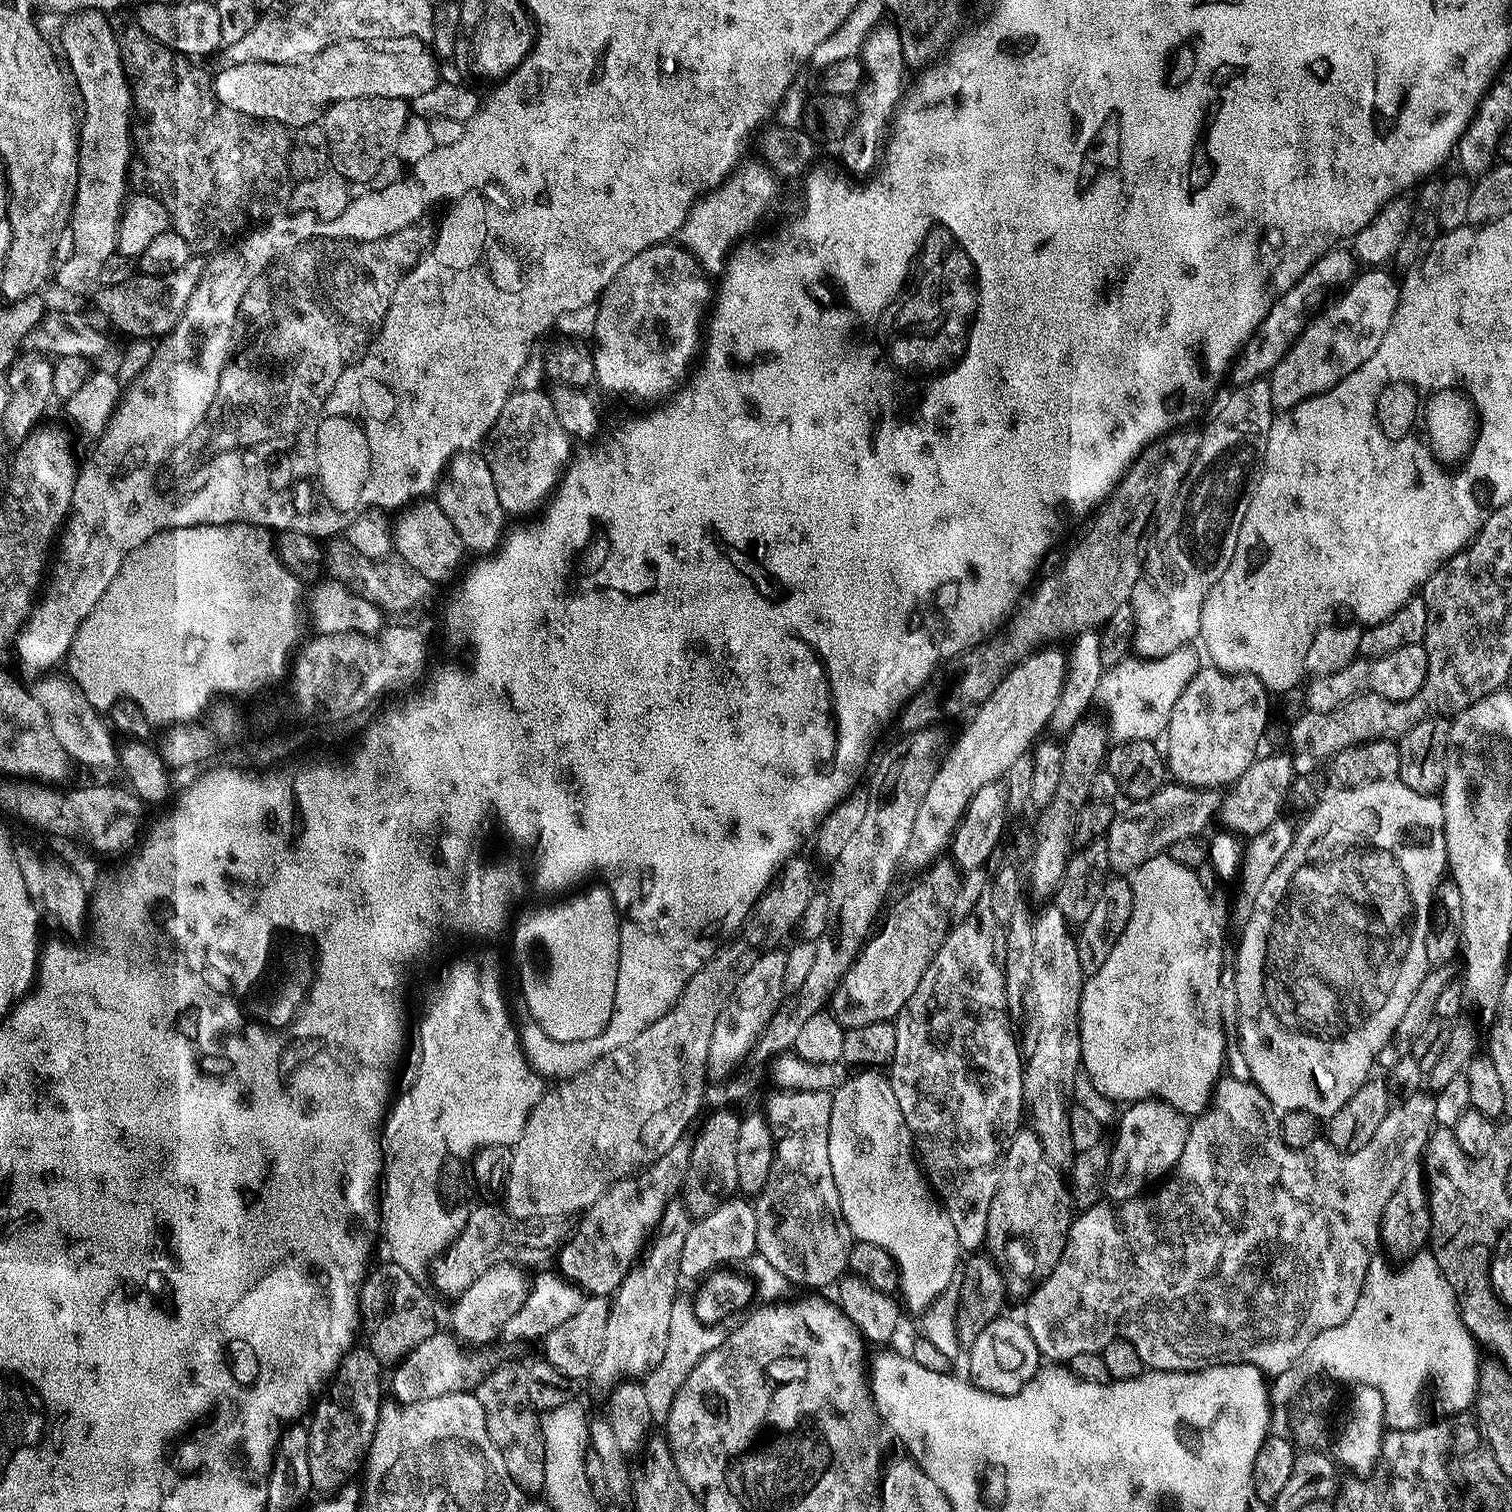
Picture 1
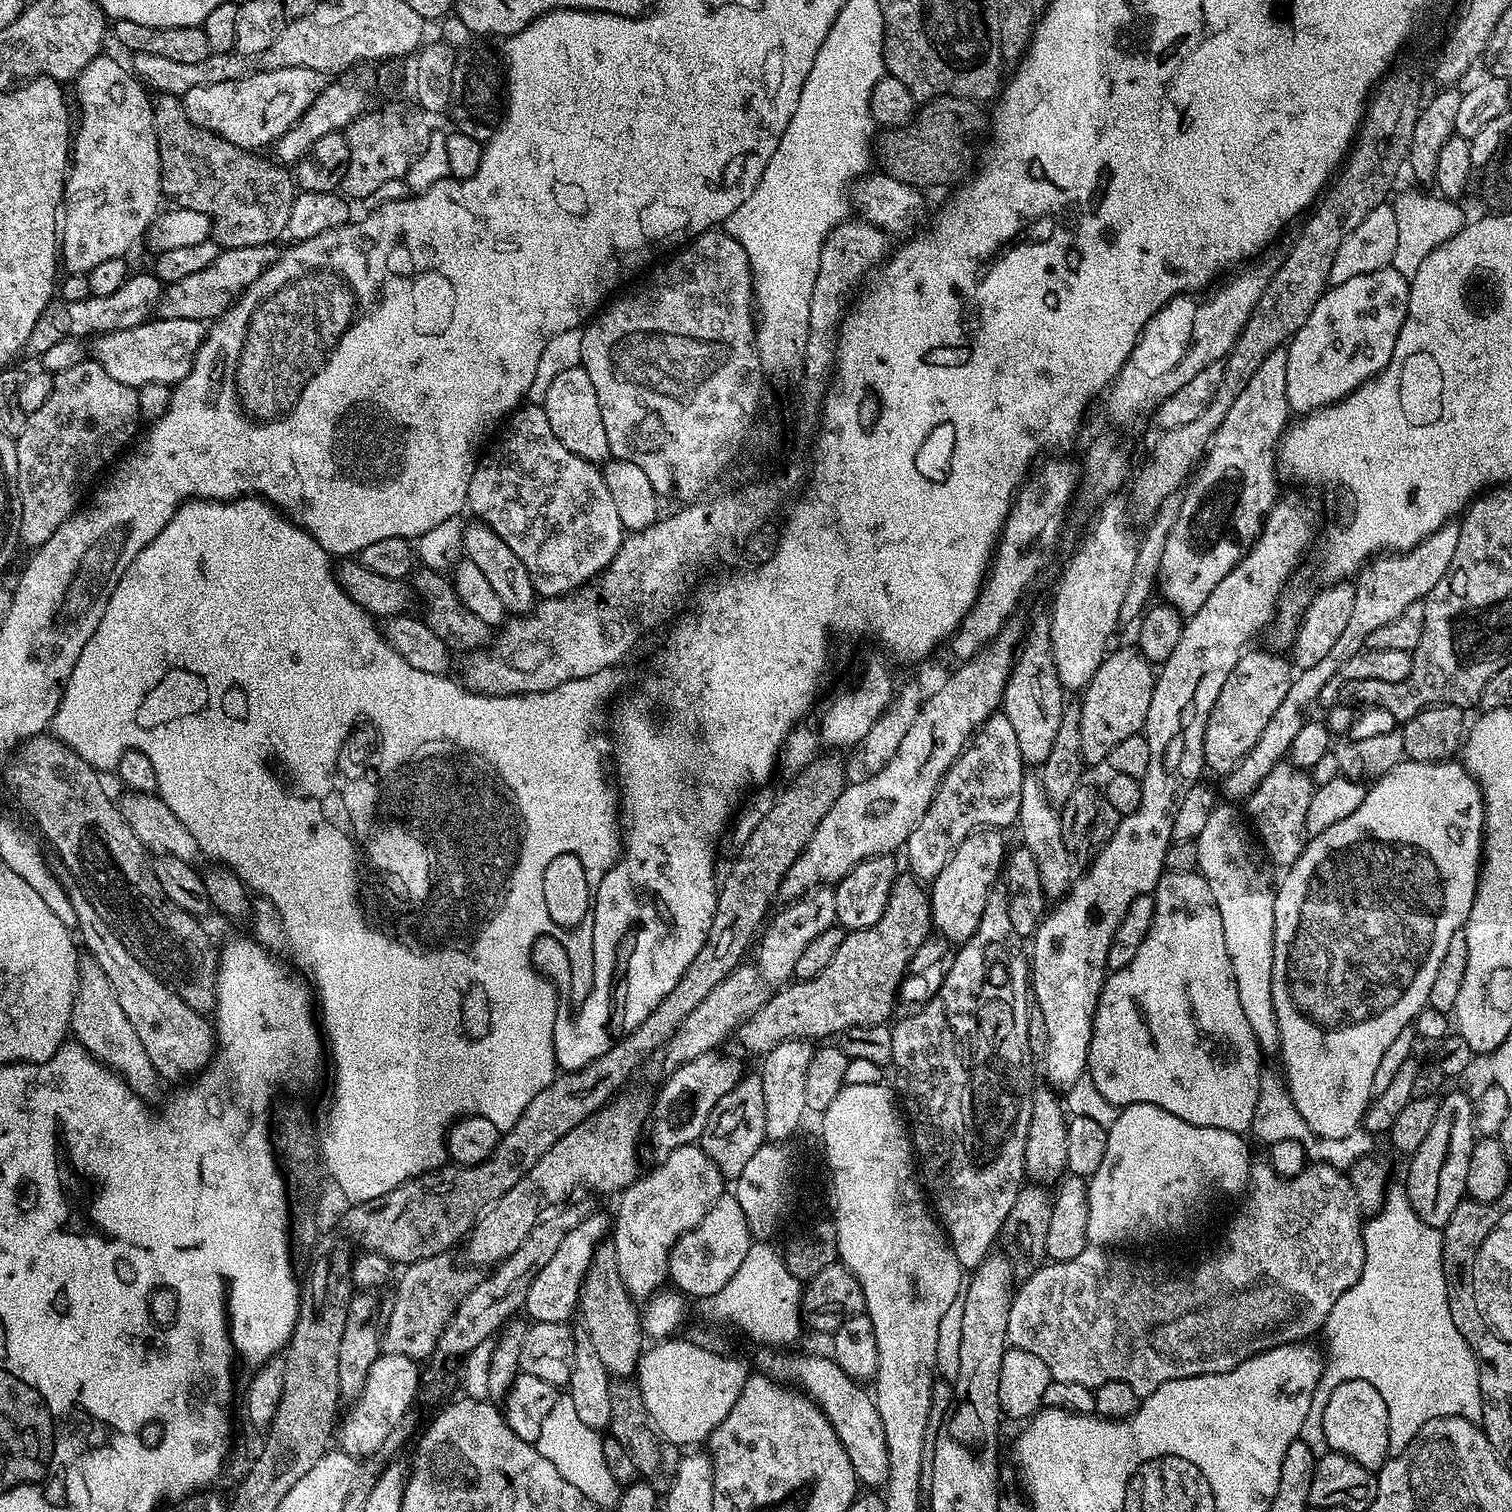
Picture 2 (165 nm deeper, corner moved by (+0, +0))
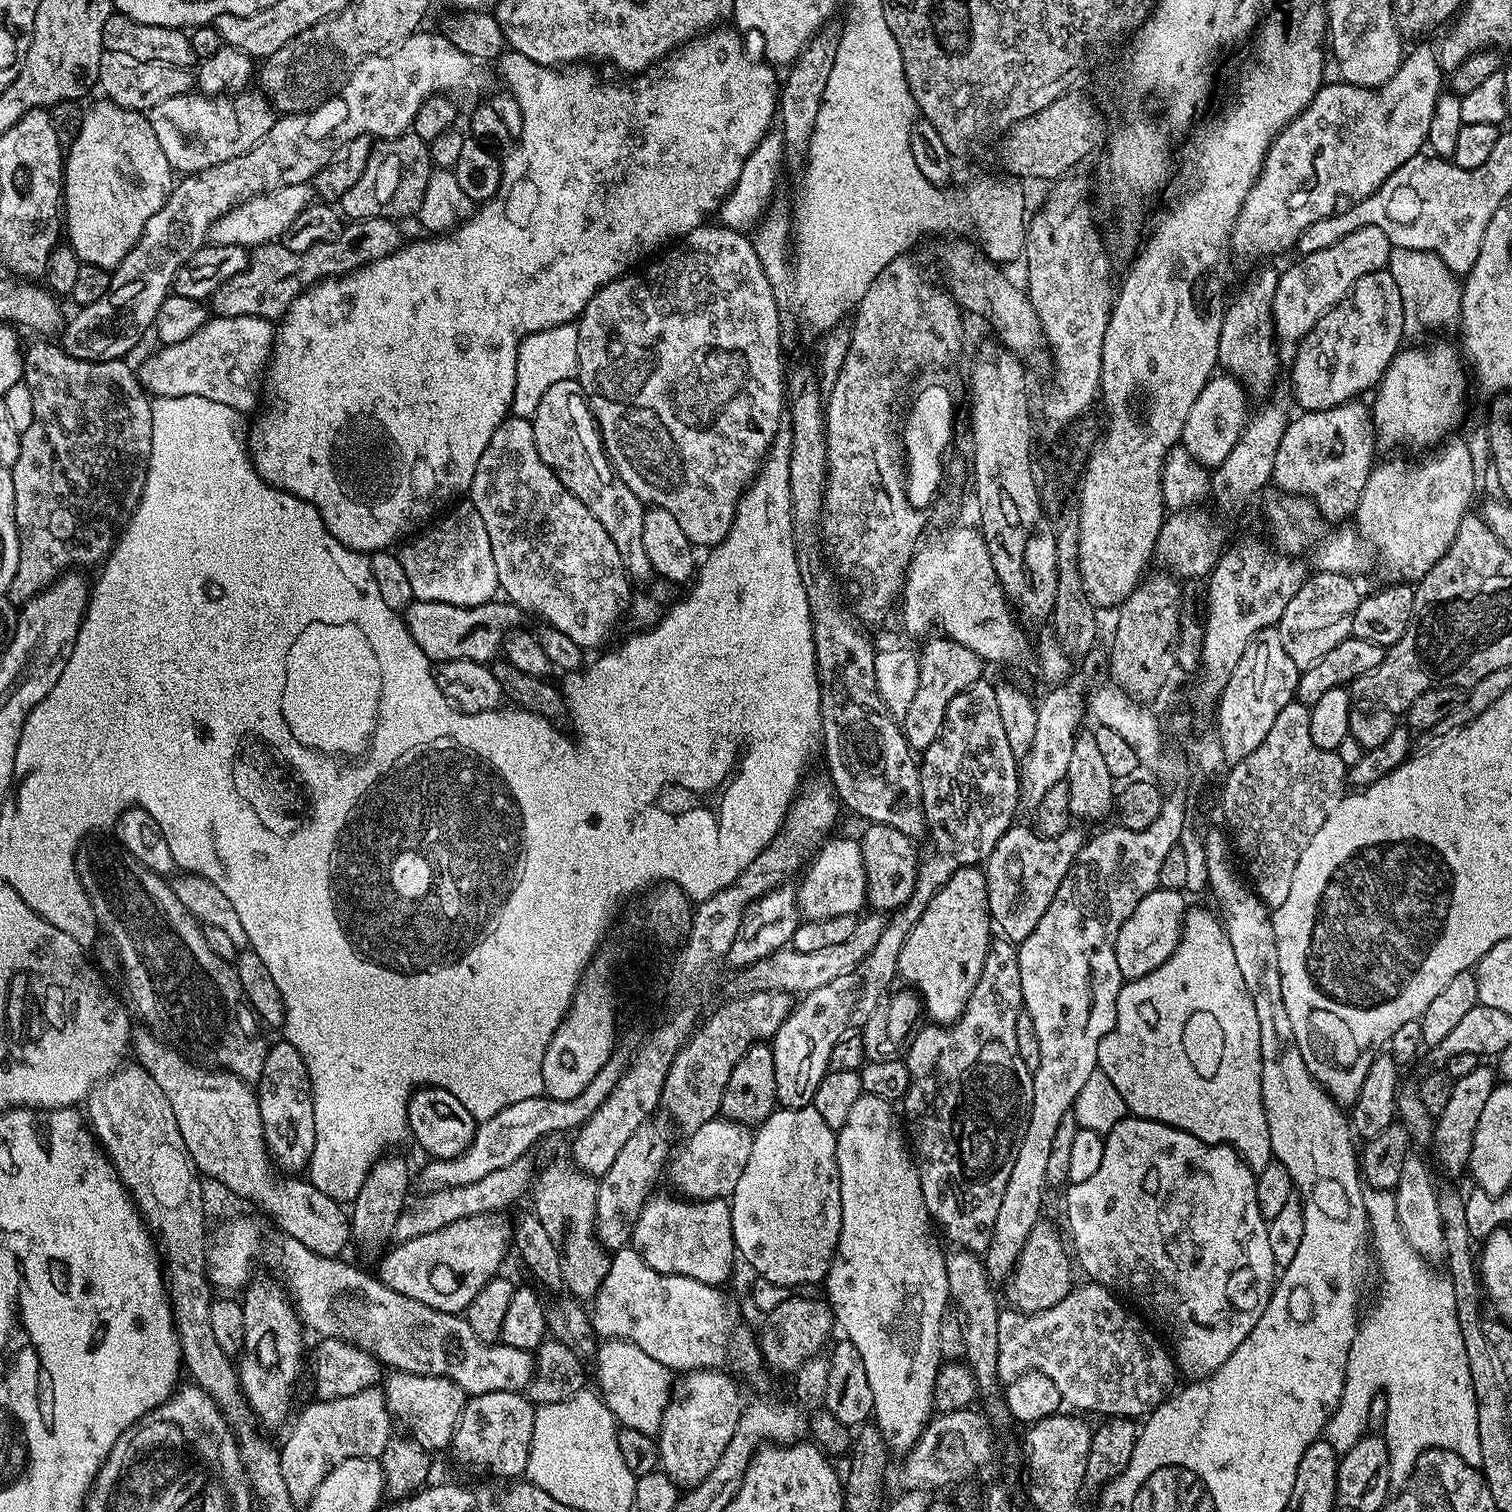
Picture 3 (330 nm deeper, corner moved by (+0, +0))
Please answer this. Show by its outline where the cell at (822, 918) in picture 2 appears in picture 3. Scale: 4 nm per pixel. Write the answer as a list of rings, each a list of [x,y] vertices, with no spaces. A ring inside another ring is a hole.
[[[829,839],[807,865],[803,876],[804,881],[796,888],[796,905],[804,920],[838,918],[838,914],[856,914],[860,907],[865,907],[868,883],[859,839]]]

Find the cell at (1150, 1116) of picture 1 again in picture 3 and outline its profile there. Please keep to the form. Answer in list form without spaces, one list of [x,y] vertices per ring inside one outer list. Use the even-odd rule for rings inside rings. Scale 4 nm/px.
[[[1129,1115],[1127,1118],[1120,1120],[1116,1123],[1113,1128],[1104,1136],[1104,1153],[1102,1154],[1102,1166],[1098,1166],[1097,1172],[1090,1178],[1086,1178],[1086,1182],[1081,1184],[1071,1185],[1067,1189],[1068,1192],[1068,1232],[1072,1235],[1072,1240],[1070,1238],[1071,1247],[1074,1249],[1074,1260],[1080,1268],[1085,1272],[1087,1279],[1089,1281],[1102,1284],[1105,1288],[1110,1288],[1115,1290],[1117,1293],[1124,1294],[1124,1291],[1129,1288],[1142,1303],[1148,1304],[1152,1303],[1156,1307],[1156,1316],[1165,1324],[1166,1327],[1172,1331],[1172,1336],[1176,1339],[1176,1348],[1174,1347],[1174,1359],[1176,1362],[1176,1367],[1181,1373],[1184,1372],[1188,1375],[1188,1378],[1203,1378],[1209,1376],[1210,1373],[1216,1372],[1218,1366],[1222,1366],[1230,1358],[1230,1354],[1234,1354],[1234,1350],[1238,1350],[1238,1346],[1242,1346],[1242,1342],[1250,1334],[1250,1330],[1256,1328],[1256,1323],[1258,1318],[1262,1318],[1262,1314],[1266,1310],[1266,1306],[1270,1303],[1272,1299],[1272,1289],[1274,1287],[1274,1281],[1278,1276],[1278,1267],[1275,1262],[1274,1254],[1270,1250],[1270,1239],[1267,1238],[1268,1223],[1262,1216],[1262,1211],[1258,1208],[1258,1199],[1255,1194],[1257,1173],[1253,1172],[1251,1168],[1248,1167],[1248,1163],[1242,1159],[1242,1157],[1237,1154],[1235,1150],[1229,1144],[1207,1144],[1202,1142],[1198,1138],[1194,1138],[1194,1134],[1186,1134],[1182,1130],[1177,1128],[1171,1128],[1166,1126],[1162,1122],[1154,1122],[1153,1120],[1141,1120],[1139,1116]]]

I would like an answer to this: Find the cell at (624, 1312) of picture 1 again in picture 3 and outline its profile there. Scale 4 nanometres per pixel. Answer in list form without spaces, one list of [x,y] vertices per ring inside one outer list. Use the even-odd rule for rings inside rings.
[[[717,1118],[706,1122],[684,1141],[684,1149],[675,1153],[670,1164],[672,1184],[681,1197],[694,1200],[723,1200],[731,1197],[742,1170],[746,1170],[746,1158],[750,1158],[754,1132],[747,1124],[735,1124],[733,1120]]]

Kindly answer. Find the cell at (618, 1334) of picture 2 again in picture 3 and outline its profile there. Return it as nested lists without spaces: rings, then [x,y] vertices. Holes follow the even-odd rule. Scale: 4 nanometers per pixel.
[[[565,1158],[541,1167],[530,1189],[530,1199],[536,1207],[534,1215],[550,1234],[550,1242],[558,1246],[564,1287],[576,1298],[595,1297],[608,1273],[610,1256],[596,1235],[597,1185],[593,1177],[584,1175],[571,1159]]]

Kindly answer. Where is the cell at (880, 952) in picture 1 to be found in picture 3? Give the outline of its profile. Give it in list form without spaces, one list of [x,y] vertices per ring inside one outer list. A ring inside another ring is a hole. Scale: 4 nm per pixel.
[[[791,992],[750,993],[729,999],[721,1008],[714,1009],[708,1021],[704,1025],[701,1023],[684,1041],[666,1074],[660,1103],[686,1136],[721,1115],[726,1082],[730,1082],[730,1074],[734,1066],[738,1066],[742,1054],[746,1054],[752,1044],[771,1041],[794,1007]]]

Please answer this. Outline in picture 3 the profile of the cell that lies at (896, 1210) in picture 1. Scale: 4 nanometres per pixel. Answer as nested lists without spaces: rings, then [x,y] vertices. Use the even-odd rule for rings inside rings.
[[[863,1093],[850,1110],[850,1116],[848,1116],[846,1123],[836,1132],[836,1161],[838,1162],[840,1189],[842,1190],[842,1230],[836,1247],[836,1257],[832,1259],[832,1265],[828,1271],[826,1299],[832,1305],[832,1315],[839,1331],[841,1328],[844,1331],[841,1333],[855,1346],[858,1354],[862,1354],[862,1366],[866,1366],[866,1378],[870,1381],[870,1391],[874,1394],[872,1414],[877,1430],[881,1432],[889,1450],[893,1453],[905,1454],[918,1442],[919,1436],[934,1416],[935,1378],[940,1372],[942,1363],[940,1347],[938,1346],[938,1330],[942,1318],[949,1311],[950,1301],[948,1298],[948,1283],[946,1282],[945,1249],[940,1248],[939,1242],[936,1241],[937,1233],[934,1231],[934,1221],[928,1215],[926,1202],[922,1198],[918,1165],[909,1145],[906,1143],[906,1136],[902,1131],[901,1117],[897,1111],[894,1112],[893,1108],[891,1101],[876,1095]]]

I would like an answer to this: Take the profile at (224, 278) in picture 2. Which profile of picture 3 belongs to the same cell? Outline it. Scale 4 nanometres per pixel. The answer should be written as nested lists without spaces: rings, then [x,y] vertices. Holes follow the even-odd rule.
[[[387,216],[353,220],[345,223],[333,240],[318,242],[318,246],[310,246],[310,250],[301,252],[290,251],[282,242],[262,244],[259,248],[251,249],[246,270],[242,270],[242,274],[234,274],[234,278],[222,282],[222,286],[214,290],[210,297],[211,311],[226,318],[257,316],[263,320],[279,321],[290,302],[294,302],[297,294],[305,292],[310,285],[320,280],[345,276],[355,268],[395,252],[402,244],[396,224],[395,219]]]

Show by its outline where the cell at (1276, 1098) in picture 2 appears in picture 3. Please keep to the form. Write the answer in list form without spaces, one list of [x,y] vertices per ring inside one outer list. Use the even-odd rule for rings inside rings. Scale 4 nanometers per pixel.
[[[1368,1188],[1364,1194],[1364,1205],[1366,1206],[1366,1214],[1368,1215],[1368,1230],[1370,1233],[1370,1248],[1374,1253],[1374,1260],[1380,1263],[1380,1289],[1376,1292],[1376,1305],[1368,1312],[1368,1317],[1359,1321],[1358,1327],[1355,1329],[1354,1342],[1350,1346],[1350,1350],[1346,1354],[1346,1363],[1344,1365],[1344,1388],[1356,1388],[1356,1416],[1363,1416],[1369,1419],[1369,1409],[1373,1407],[1372,1399],[1384,1391],[1384,1400],[1388,1405],[1384,1408],[1384,1429],[1382,1435],[1388,1453],[1390,1454],[1390,1489],[1393,1493],[1398,1493],[1408,1484],[1408,1479],[1412,1477],[1416,1469],[1416,1462],[1421,1453],[1427,1451],[1428,1448],[1445,1448],[1451,1452],[1456,1452],[1470,1466],[1480,1468],[1482,1462],[1482,1446],[1478,1446],[1478,1406],[1474,1398],[1474,1382],[1470,1374],[1470,1362],[1466,1362],[1466,1346],[1462,1342],[1462,1330],[1458,1330],[1458,1318],[1454,1310],[1454,1286],[1447,1275],[1435,1272],[1433,1265],[1429,1263],[1423,1256],[1419,1256],[1414,1250],[1414,1246],[1410,1246],[1410,1242],[1405,1238],[1402,1232],[1402,1226],[1398,1220],[1398,1206],[1396,1205],[1395,1191],[1387,1188]]]

